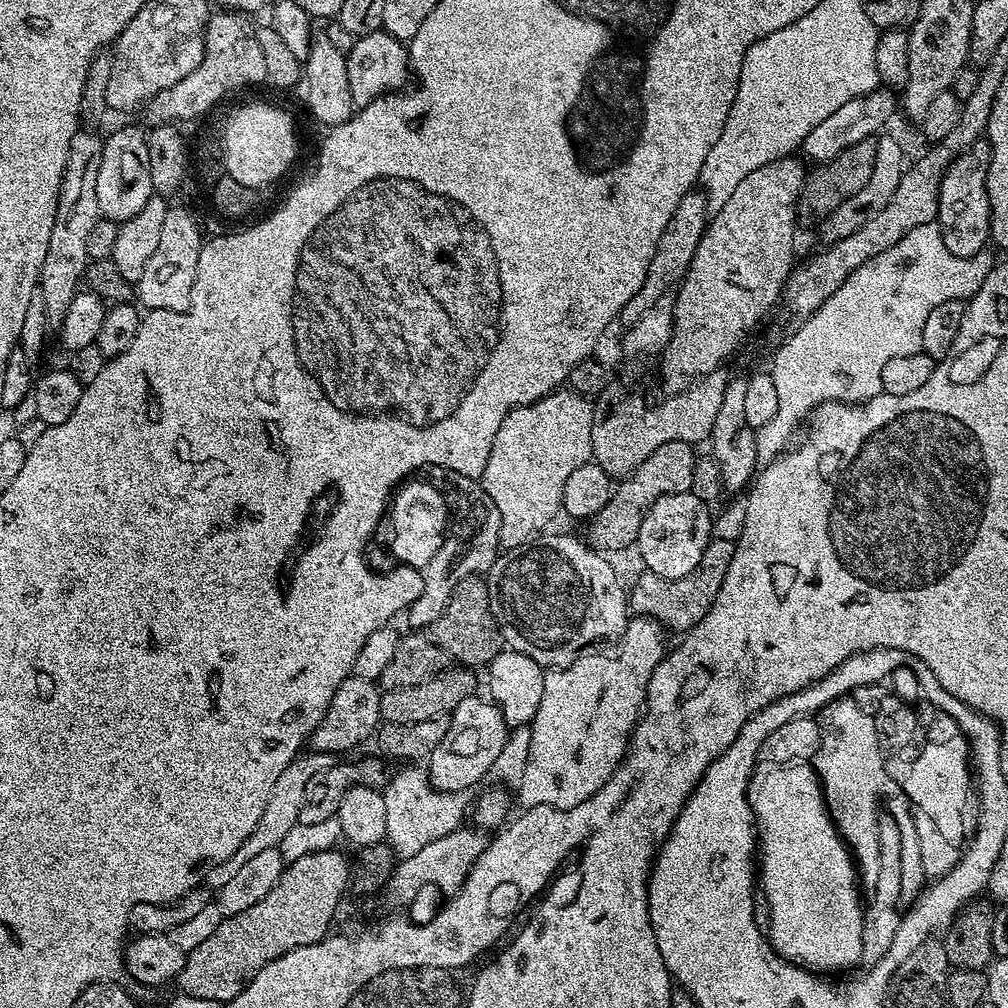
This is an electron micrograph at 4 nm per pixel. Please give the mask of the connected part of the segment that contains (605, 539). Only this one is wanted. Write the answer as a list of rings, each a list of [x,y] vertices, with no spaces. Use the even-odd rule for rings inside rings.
[[[681,440],[666,442],[666,446],[658,446],[658,450],[654,450],[654,454],[646,458],[646,462],[642,462],[642,466],[638,466],[630,475],[623,477],[615,485],[610,502],[606,502],[606,506],[599,514],[591,517],[591,547],[604,554],[620,552],[628,547],[631,549],[640,533],[642,518],[646,518],[650,506],[654,506],[654,502],[658,502],[658,498],[666,494],[678,494],[691,489],[698,459],[696,451],[693,445]]]

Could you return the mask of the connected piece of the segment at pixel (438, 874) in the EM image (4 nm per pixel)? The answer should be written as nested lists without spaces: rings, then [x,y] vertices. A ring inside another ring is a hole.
[[[461,826],[445,837],[430,842],[418,850],[417,854],[403,857],[382,889],[382,896],[385,896],[387,902],[392,906],[404,906],[431,881],[445,896],[455,895],[463,886],[474,862],[487,848],[487,837],[481,831],[468,827],[470,826]]]

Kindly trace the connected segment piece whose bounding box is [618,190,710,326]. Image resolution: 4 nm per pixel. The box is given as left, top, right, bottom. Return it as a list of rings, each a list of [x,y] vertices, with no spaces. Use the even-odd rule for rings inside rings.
[[[693,190],[685,194],[682,202],[678,202],[674,210],[674,218],[666,226],[662,238],[658,238],[658,246],[654,250],[654,258],[650,262],[650,270],[646,274],[646,282],[638,285],[634,298],[622,306],[618,317],[621,325],[627,326],[638,322],[658,298],[669,295],[684,279],[688,272],[690,262],[694,258],[694,250],[698,250],[698,242],[702,238],[706,225],[710,220],[710,209],[708,200],[704,197],[703,191]]]

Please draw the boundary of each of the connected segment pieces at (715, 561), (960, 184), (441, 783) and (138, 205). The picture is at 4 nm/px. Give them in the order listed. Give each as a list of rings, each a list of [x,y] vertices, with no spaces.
[[[713,539],[708,549],[702,554],[702,562],[677,580],[662,578],[647,570],[627,589],[626,595],[631,608],[637,617],[657,620],[665,629],[673,628],[677,634],[683,634],[694,627],[710,610],[714,598],[718,598],[718,590],[722,586],[722,578],[726,578],[726,570],[730,566],[730,558],[736,549],[730,539]]]
[[[984,142],[974,145],[973,148],[966,149],[944,171],[944,177],[940,183],[940,193],[938,194],[938,214],[936,215],[936,220],[940,225],[942,242],[946,244],[946,250],[950,250],[950,254],[954,254],[958,258],[970,258],[974,254],[985,251],[992,235],[990,230],[990,204],[986,194],[987,173],[988,145]]]
[[[477,694],[462,698],[448,716],[446,738],[434,746],[432,755],[426,761],[426,771],[432,786],[439,792],[460,792],[472,787],[485,775],[491,773],[502,746],[506,746],[510,727],[505,722],[500,708],[491,699]]]
[[[120,128],[103,137],[102,158],[98,166],[98,210],[105,220],[123,222],[134,218],[153,196],[150,182],[150,154],[145,133],[136,128]]]

